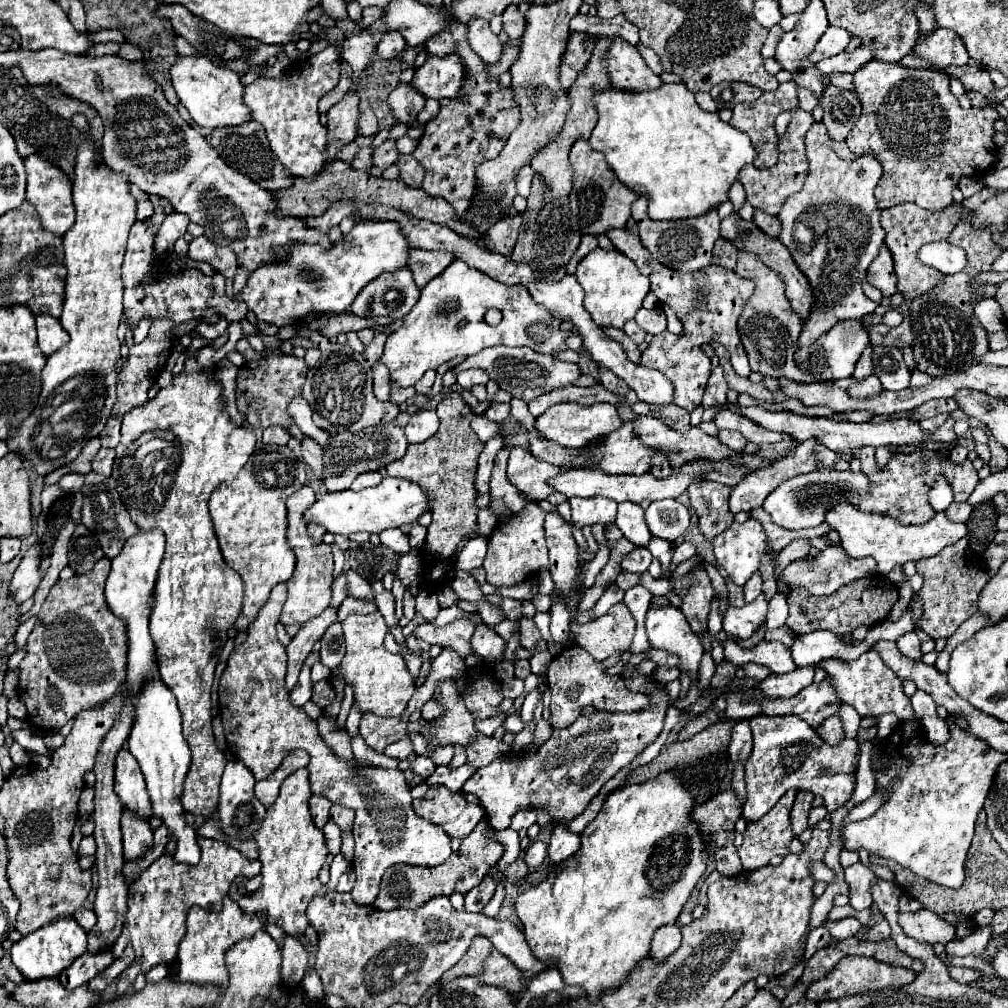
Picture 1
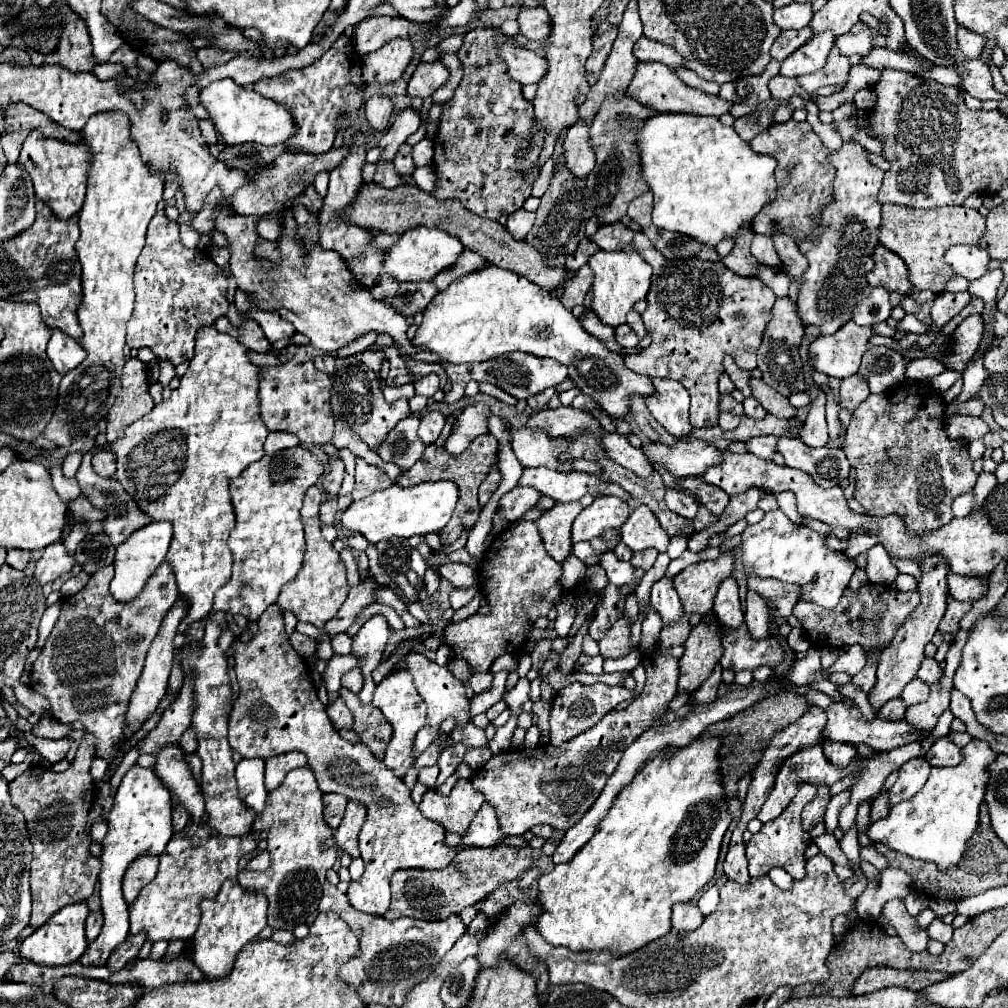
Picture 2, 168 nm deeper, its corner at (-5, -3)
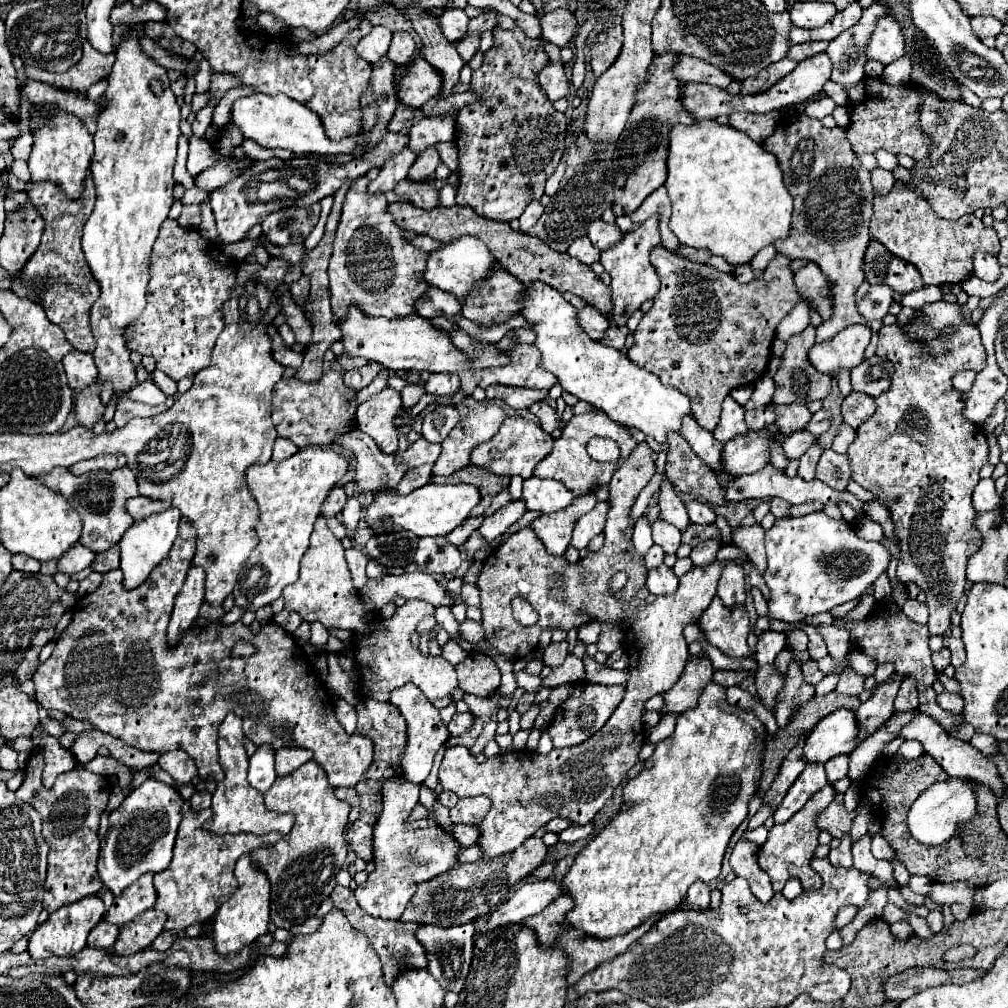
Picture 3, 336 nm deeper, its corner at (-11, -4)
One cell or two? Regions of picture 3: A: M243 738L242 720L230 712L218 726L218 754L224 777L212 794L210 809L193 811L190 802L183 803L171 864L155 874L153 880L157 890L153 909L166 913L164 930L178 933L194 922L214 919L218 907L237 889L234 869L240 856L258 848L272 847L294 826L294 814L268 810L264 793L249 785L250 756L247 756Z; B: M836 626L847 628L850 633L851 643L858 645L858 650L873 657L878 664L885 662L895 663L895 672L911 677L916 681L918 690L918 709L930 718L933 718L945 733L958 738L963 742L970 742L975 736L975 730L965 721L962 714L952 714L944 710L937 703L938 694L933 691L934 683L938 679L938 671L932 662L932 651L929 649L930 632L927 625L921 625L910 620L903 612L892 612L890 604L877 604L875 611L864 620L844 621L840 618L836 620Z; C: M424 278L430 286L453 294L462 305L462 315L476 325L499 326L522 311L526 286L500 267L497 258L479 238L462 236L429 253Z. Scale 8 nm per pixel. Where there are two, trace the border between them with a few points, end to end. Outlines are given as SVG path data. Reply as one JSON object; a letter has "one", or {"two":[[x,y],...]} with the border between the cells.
{"A":{"two":[[210,809],[211,815],[203,825],[209,831],[220,834],[278,831],[283,835]]},"B":"one","C":{"two":[[499,267],[463,301],[463,305]]}}

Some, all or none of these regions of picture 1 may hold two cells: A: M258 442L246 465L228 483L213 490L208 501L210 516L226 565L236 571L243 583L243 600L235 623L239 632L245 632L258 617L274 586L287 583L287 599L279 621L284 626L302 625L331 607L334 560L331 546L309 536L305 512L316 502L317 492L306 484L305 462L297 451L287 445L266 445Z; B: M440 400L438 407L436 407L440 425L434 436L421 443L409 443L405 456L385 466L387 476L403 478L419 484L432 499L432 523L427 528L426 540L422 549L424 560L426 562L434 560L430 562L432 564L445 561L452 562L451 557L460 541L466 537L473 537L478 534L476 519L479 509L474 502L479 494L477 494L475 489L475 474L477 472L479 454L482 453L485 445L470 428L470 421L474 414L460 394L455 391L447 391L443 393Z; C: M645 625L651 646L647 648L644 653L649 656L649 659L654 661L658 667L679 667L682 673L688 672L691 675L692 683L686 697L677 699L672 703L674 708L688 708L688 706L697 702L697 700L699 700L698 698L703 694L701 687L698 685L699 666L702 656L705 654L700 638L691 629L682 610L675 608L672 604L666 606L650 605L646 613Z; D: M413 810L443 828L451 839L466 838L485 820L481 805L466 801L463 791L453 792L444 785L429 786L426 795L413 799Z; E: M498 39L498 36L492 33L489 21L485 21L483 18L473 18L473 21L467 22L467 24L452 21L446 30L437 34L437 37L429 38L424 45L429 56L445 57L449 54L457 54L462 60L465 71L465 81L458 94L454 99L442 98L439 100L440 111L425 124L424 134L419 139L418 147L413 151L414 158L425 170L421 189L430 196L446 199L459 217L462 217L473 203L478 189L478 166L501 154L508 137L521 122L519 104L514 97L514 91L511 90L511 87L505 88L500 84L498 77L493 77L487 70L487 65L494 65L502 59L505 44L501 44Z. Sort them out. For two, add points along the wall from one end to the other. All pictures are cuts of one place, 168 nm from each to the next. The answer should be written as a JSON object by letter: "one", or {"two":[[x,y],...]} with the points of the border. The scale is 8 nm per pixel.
{"A":{"two":[[306,484],[299,487],[285,502],[286,539],[296,558],[294,569],[287,581]]},"B":"one","C":{"two":[[651,646],[674,653],[679,660],[678,666]]},"D":"one","E":{"two":[[467,24],[467,42],[486,65]]}}

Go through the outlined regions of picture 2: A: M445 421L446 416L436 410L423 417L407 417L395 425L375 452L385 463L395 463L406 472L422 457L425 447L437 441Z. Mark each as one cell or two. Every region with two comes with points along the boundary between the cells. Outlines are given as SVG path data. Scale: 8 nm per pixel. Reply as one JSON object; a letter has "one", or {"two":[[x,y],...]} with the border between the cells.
{"A":{"two":[[420,417],[417,425],[417,435],[425,446]]}}

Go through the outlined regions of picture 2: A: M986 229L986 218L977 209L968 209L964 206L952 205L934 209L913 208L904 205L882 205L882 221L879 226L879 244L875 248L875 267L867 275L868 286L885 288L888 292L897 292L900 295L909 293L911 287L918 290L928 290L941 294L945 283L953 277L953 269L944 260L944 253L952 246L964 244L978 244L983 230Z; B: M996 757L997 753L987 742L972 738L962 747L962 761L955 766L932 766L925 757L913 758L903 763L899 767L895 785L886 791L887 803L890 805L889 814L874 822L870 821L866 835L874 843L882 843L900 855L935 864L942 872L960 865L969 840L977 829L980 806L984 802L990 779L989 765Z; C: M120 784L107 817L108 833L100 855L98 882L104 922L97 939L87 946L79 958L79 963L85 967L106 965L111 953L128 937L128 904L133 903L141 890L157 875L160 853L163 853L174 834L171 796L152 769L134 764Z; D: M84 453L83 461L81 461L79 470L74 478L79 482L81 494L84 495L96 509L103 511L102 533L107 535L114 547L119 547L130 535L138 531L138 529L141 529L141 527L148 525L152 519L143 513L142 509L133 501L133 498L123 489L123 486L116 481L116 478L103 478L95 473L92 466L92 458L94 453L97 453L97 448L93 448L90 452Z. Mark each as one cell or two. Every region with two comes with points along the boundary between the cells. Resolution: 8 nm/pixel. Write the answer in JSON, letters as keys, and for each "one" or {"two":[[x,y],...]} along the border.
{"A":{"two":[[880,245],[886,246],[904,262],[907,278],[912,286]]},"B":{"two":[[932,766],[923,786],[915,794],[890,806]]},"C":{"two":[[158,856],[156,854],[137,856],[125,869],[121,881],[121,890],[127,904]]},"D":"one"}

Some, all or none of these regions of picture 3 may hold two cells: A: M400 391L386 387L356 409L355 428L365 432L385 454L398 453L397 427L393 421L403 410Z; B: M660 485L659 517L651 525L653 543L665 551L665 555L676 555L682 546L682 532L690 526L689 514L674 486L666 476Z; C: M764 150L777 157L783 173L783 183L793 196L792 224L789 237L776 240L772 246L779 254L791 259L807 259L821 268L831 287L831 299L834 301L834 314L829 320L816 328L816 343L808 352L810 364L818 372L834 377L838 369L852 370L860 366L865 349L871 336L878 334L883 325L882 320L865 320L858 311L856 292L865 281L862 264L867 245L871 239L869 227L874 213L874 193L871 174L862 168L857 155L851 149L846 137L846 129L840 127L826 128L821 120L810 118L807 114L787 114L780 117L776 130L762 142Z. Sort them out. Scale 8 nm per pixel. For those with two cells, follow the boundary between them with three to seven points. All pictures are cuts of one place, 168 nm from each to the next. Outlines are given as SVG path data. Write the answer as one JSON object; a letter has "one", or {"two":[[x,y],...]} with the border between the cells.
{"A":"one","B":{"two":[[659,517],[672,523],[681,533]]},"C":{"two":[[872,334],[866,325],[853,323],[843,327],[828,339],[816,343]]}}

